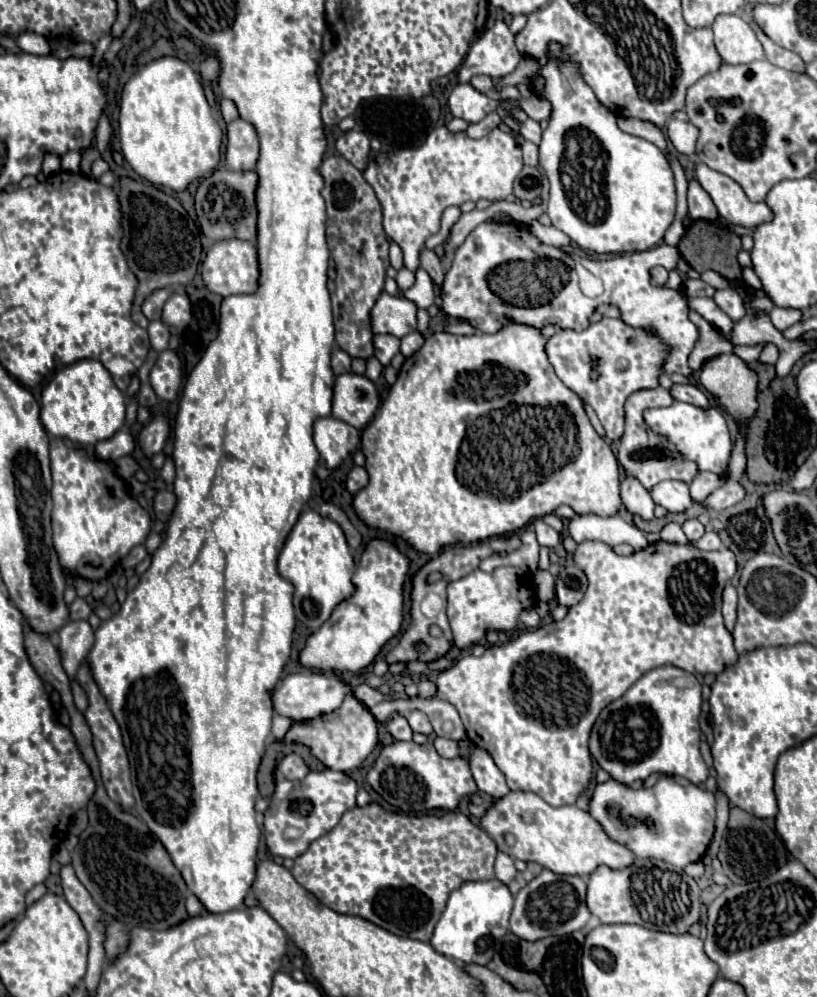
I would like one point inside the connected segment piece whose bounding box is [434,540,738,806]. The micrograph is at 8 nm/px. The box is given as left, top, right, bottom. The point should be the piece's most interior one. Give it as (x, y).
(531, 703)

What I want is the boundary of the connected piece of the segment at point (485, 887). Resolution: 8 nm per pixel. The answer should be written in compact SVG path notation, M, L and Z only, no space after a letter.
M496 878L464 882L448 898L446 910L434 928L430 944L444 956L464 962L486 966L492 960L494 944L508 932L508 918L512 912L512 894L508 886Z

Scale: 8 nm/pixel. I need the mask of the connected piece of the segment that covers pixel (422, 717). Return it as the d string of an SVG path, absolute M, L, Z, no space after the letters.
M420 710L410 712L408 724L410 724L410 728L412 728L414 732L420 732L420 734L424 734L424 736L430 736L430 734L432 734L430 720L428 720L428 716L426 716L424 712L420 712Z

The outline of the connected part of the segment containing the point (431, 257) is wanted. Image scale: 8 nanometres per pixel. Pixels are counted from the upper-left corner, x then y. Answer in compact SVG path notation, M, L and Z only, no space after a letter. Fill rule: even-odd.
M422 248L420 250L420 266L430 274L430 278L434 280L434 284L442 284L444 280L444 272L442 272L442 266L440 266L440 260L438 256L434 254L434 250L428 250L428 248Z

